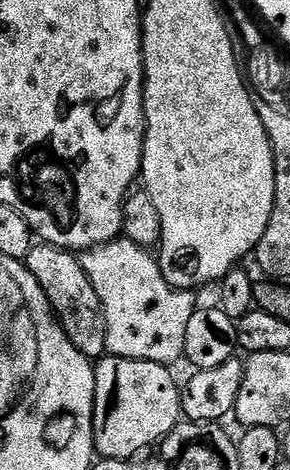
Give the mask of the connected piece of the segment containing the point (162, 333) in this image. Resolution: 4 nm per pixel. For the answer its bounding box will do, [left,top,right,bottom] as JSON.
[81,236,196,367]

